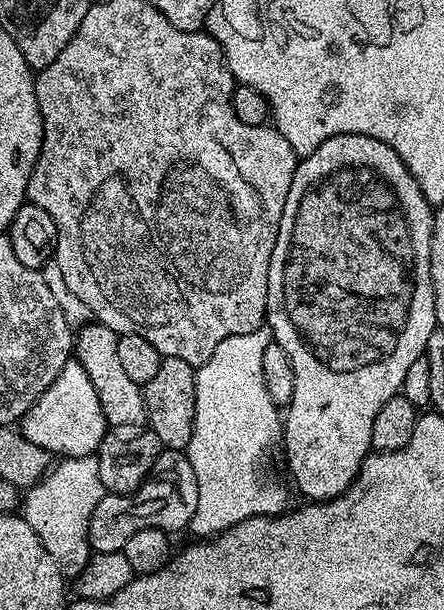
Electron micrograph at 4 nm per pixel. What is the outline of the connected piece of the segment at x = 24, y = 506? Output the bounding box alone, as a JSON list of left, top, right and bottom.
[21,456,105,579]

